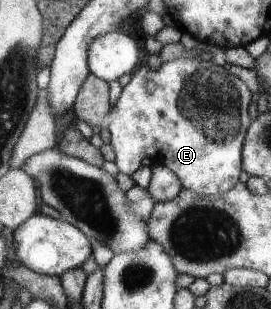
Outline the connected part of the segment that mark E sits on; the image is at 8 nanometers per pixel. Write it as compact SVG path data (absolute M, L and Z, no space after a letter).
M177 58L169 62L163 62L158 69L149 69L146 63L142 63L135 71L132 71L129 82L122 87L119 97L112 105L112 109L108 110L104 125L110 133L110 145L114 151L114 164L119 172L130 176L141 163L143 157L148 157L154 165L165 166L170 169L180 181L183 188L188 189L200 196L210 196L215 193L223 194L224 191L231 190L237 183L237 177L241 173L241 143L244 143L244 135L249 127L249 115L247 115L247 105L249 105L251 93L247 91L247 87L243 85L243 81L239 81L235 75L228 73L225 69L213 61L206 61L197 58Z

